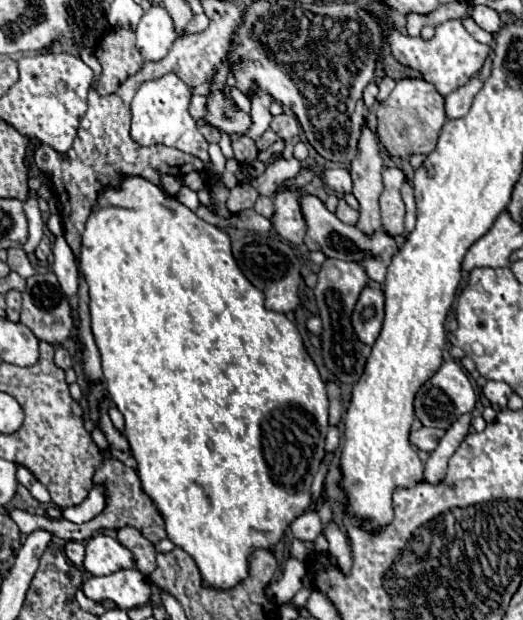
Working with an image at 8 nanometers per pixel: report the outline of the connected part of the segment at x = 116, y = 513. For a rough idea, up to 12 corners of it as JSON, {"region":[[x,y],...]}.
{"region":[[105,457],[93,475],[105,509],[89,523],[51,521],[65,541],[129,525],[157,545],[165,521],[135,469]]}

